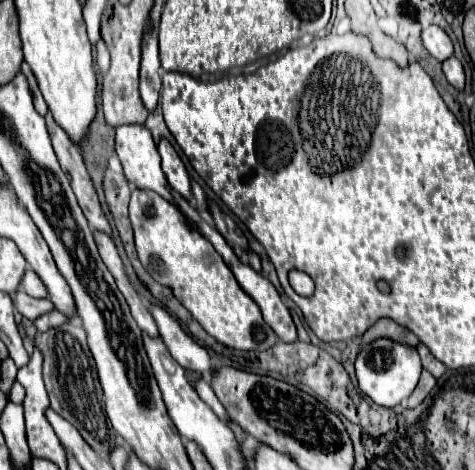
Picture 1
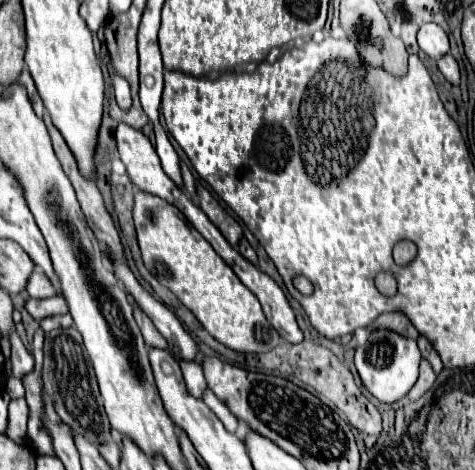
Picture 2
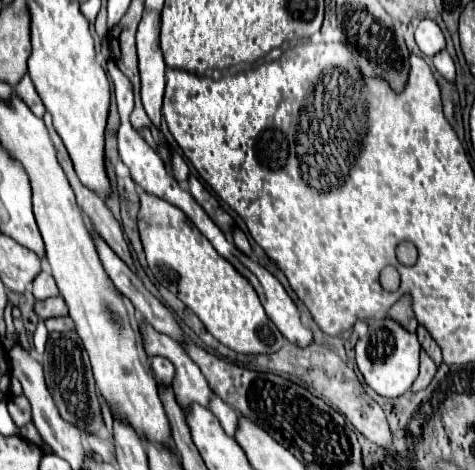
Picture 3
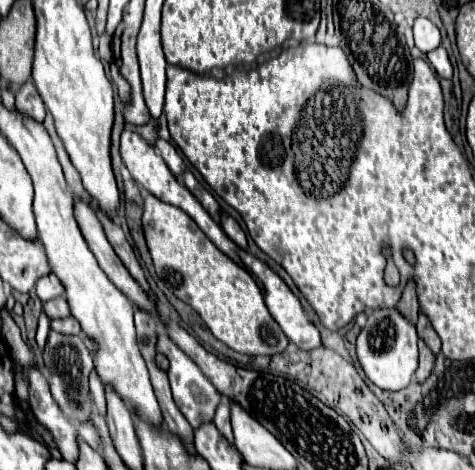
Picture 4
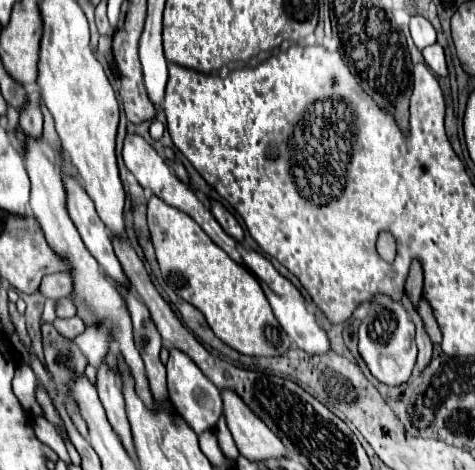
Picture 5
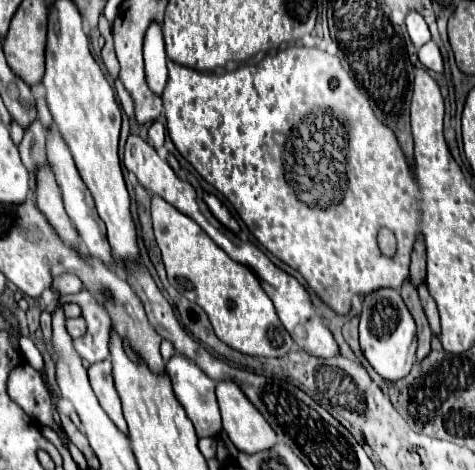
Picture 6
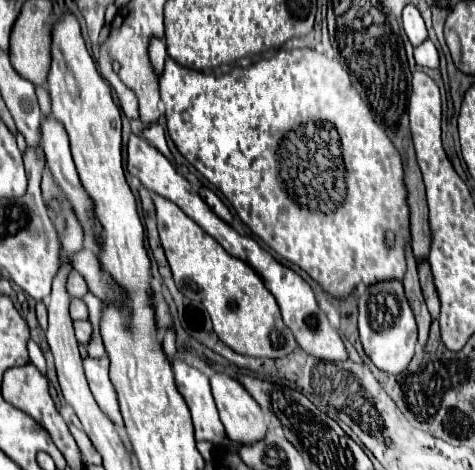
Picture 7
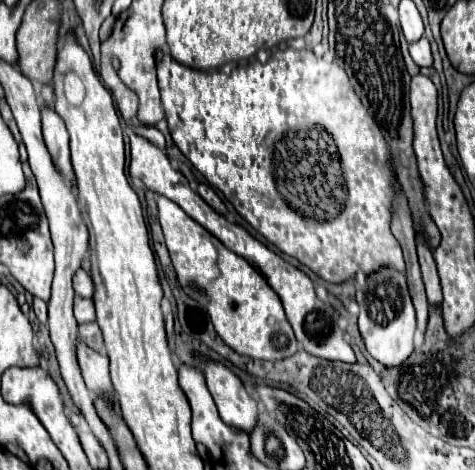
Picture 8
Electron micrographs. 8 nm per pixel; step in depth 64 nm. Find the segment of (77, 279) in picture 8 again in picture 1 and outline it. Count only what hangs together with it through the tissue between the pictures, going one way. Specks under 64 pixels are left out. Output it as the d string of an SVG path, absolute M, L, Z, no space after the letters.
M26 268L24 276L22 276L22 290L32 298L46 298L46 294L48 294L42 280L36 276L36 272L32 272L32 268Z

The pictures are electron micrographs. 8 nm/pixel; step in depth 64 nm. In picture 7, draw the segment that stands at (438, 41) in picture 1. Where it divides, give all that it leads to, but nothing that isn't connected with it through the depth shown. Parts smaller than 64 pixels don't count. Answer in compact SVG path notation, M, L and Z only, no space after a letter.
M412 4L404 8L404 12L402 12L402 22L404 22L404 30L406 30L410 42L414 44L414 48L420 46L420 44L428 38L428 32L426 32L424 20L422 20L418 8L414 8Z

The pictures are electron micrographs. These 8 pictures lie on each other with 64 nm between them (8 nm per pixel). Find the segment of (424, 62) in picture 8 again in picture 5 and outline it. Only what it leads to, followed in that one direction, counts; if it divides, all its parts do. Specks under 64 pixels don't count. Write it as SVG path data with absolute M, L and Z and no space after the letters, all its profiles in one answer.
M432 44L428 48L422 50L426 64L438 74L438 76L448 76L448 66L446 66L446 58L444 58L444 50L440 44Z

